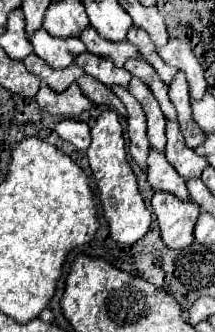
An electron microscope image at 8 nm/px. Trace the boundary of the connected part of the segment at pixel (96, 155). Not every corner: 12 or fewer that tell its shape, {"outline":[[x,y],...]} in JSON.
{"outline":[[104,111],[88,147],[116,243],[140,241],[152,217],[126,161],[122,125]]}

